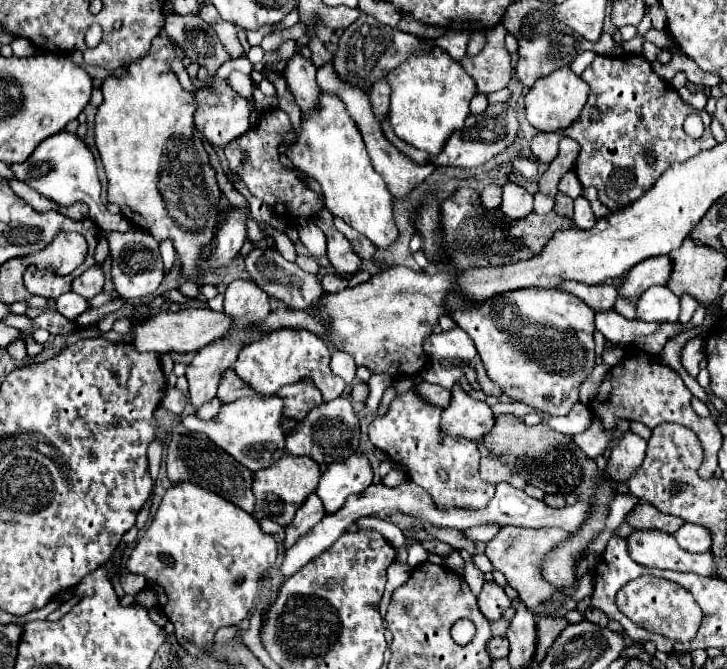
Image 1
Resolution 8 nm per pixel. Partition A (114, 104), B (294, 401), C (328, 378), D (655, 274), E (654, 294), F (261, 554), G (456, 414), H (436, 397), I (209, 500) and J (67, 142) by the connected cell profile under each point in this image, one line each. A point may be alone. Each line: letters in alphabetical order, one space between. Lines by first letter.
A
B
C
D
E
F I
G
H
J

